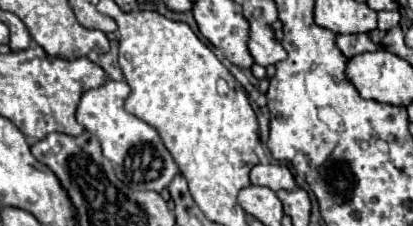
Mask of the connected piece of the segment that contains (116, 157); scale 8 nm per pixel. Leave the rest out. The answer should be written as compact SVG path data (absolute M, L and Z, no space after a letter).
M108 79L102 87L90 89L82 95L76 111L76 119L86 127L86 131L98 137L104 157L112 163L122 183L126 183L132 189L150 189L160 193L170 185L174 175L178 175L180 171L170 151L164 147L158 131L124 109L128 95L130 95L130 85L126 81Z

